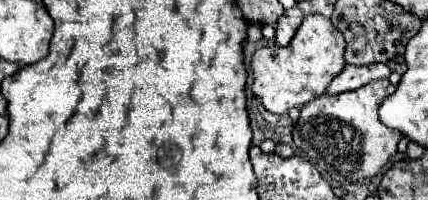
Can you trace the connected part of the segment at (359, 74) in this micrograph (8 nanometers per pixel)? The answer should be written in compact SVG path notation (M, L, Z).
M380 62L368 64L368 66L346 64L344 70L330 82L326 94L340 94L340 92L356 90L372 80L380 80L380 78L388 78L388 76L390 76L390 68Z

